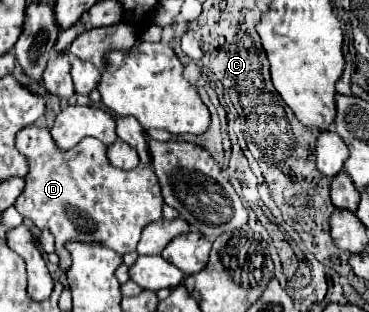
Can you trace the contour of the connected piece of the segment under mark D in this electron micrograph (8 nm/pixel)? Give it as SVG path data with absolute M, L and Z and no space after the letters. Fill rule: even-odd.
M30 125L24 129L24 133L16 135L16 147L18 151L30 161L30 173L26 177L26 189L16 201L16 209L34 221L38 229L50 229L56 237L56 255L60 257L58 267L60 271L66 271L70 267L70 253L66 251L64 243L68 239L80 239L80 241L100 241L106 247L118 251L118 253L130 253L136 251L138 239L142 229L162 219L162 195L158 179L154 177L152 167L136 167L132 171L116 169L110 165L106 157L106 145L100 143L94 137L86 137L70 151L60 151L50 137L50 131L46 127Z

